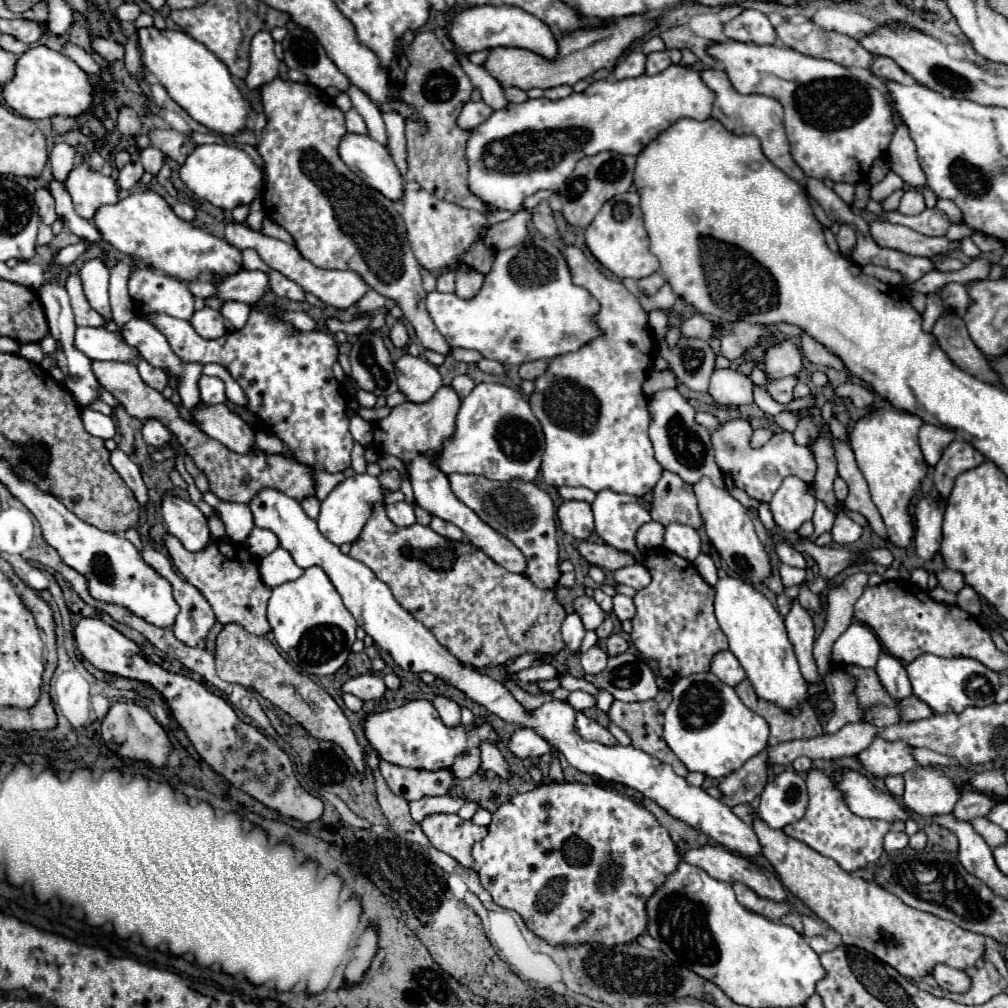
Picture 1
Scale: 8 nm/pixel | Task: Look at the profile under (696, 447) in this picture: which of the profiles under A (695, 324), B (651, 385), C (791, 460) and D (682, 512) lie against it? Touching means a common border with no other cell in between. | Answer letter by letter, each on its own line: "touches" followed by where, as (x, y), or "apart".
A: apart
B: touches (661, 389)
C: touches (714, 454)
D: touches (679, 476)

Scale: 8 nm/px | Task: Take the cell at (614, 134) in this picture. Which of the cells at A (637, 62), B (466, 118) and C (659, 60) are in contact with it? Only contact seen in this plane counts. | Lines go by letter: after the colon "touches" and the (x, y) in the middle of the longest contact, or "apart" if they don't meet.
A: touches (627, 78)
B: touches (481, 122)
C: touches (658, 72)

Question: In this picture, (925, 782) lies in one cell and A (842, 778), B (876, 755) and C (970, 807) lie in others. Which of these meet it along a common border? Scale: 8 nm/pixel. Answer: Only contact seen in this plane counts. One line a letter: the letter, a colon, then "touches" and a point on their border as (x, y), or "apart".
A: touches (906, 808)
B: touches (909, 769)
C: touches (955, 803)

